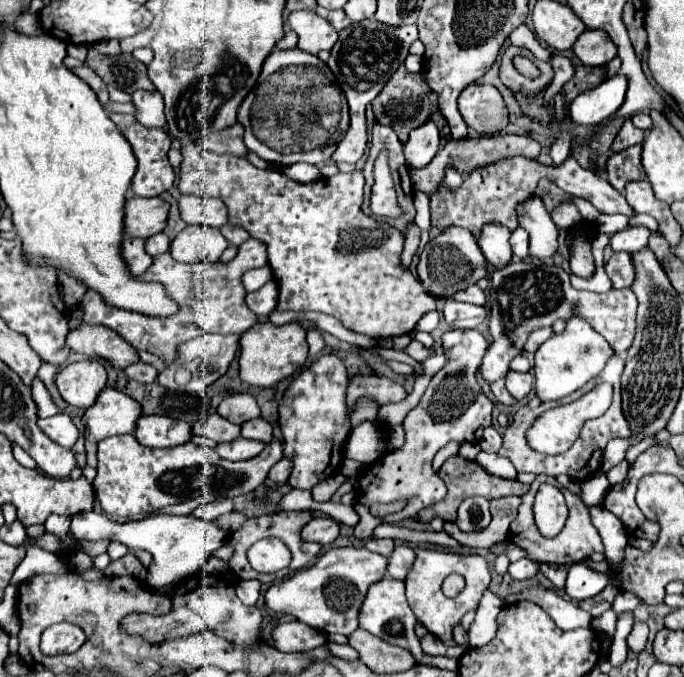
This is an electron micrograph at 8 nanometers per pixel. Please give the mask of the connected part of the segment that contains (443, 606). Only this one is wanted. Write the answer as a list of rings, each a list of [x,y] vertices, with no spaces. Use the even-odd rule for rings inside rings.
[[[419,548],[415,564],[413,564],[411,572],[405,578],[407,600],[409,600],[409,606],[415,612],[417,620],[429,630],[429,634],[437,636],[443,642],[449,642],[453,638],[453,628],[461,622],[461,618],[467,612],[477,610],[479,598],[481,598],[483,590],[489,586],[489,580],[491,580],[491,572],[489,572],[489,566],[487,566],[483,556],[477,556],[477,554],[469,556],[469,554],[453,554],[453,552],[435,552],[435,550]],[[453,572],[461,574],[465,578],[467,586],[465,586],[465,590],[459,596],[447,598],[441,592],[441,582],[449,574],[453,574]]]

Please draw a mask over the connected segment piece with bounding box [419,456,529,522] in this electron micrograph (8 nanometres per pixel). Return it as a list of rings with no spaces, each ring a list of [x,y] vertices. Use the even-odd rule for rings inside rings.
[[[453,456],[449,458],[445,464],[443,464],[443,470],[439,470],[439,476],[441,480],[447,484],[447,496],[437,502],[435,506],[429,506],[427,510],[419,512],[419,520],[423,522],[431,522],[433,518],[441,518],[441,520],[447,520],[447,522],[455,522],[457,518],[457,508],[459,504],[469,498],[469,496],[483,496],[487,500],[493,500],[493,498],[501,498],[501,496],[523,496],[529,486],[527,484],[521,484],[517,480],[503,480],[503,478],[497,478],[497,476],[489,476],[477,462],[471,462],[471,460],[465,460],[461,456]]]

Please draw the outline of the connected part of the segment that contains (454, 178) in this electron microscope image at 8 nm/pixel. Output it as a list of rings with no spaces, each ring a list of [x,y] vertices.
[[[449,168],[447,172],[445,172],[447,176],[445,176],[445,180],[443,180],[443,184],[449,188],[449,190],[457,190],[461,184],[463,184],[463,176],[457,172],[457,170],[453,170],[453,168]]]

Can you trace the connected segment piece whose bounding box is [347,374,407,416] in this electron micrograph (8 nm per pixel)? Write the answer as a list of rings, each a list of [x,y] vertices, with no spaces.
[[[359,374],[349,380],[347,386],[347,414],[351,416],[357,402],[361,398],[373,400],[377,406],[389,404],[389,402],[399,402],[407,396],[403,386],[397,382],[389,380],[387,376],[375,376],[375,374]]]

